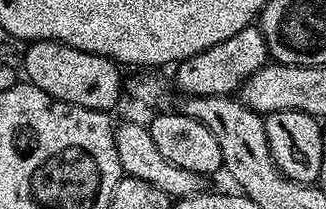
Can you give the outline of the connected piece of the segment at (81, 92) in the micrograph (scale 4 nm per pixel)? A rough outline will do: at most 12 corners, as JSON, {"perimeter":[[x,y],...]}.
{"perimeter":[[38,39],[27,82],[58,101],[111,112],[121,68],[105,55]]}

